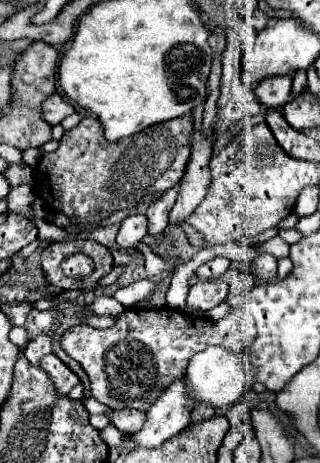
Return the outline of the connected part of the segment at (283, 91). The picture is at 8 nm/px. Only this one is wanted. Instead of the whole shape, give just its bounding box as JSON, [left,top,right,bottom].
[254,76,292,110]

